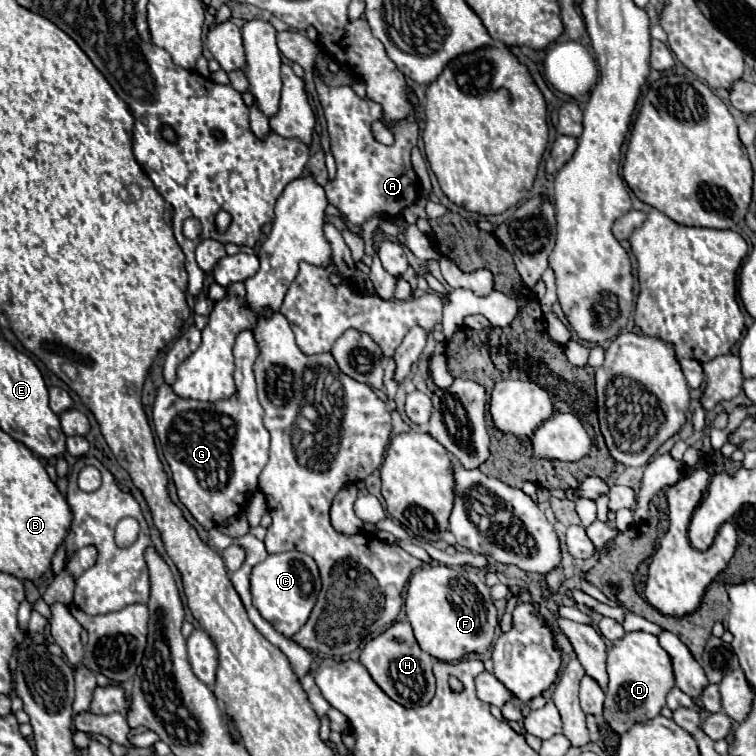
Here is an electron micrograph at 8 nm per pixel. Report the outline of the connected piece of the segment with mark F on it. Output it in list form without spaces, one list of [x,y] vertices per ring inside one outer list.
[[[444,564],[424,566],[410,576],[404,610],[420,648],[442,662],[456,662],[470,652],[486,652],[498,626],[490,588],[478,572]]]

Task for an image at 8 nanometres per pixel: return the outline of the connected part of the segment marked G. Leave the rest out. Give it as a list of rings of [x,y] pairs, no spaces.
[[[250,328],[242,330],[236,336],[236,344],[234,344],[236,394],[232,398],[216,400],[216,402],[200,402],[200,400],[180,398],[178,394],[172,392],[170,384],[162,384],[154,400],[152,420],[154,420],[154,428],[162,444],[164,458],[168,460],[172,468],[172,478],[178,490],[178,498],[190,510],[190,514],[208,530],[244,510],[254,490],[258,490],[258,476],[268,462],[270,434],[262,424],[264,410],[256,398],[256,380],[254,380],[254,362],[258,354],[260,354],[260,346],[256,342],[254,330]]]

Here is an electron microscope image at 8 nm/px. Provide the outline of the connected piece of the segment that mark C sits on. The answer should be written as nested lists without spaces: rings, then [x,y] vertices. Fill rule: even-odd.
[[[282,552],[270,554],[264,562],[256,564],[250,574],[252,584],[252,602],[266,622],[272,624],[282,636],[294,636],[310,618],[312,608],[320,592],[320,570],[316,562],[302,552]]]

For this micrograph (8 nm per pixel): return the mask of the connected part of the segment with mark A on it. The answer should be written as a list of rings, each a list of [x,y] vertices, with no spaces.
[[[314,76],[314,82],[328,122],[332,154],[336,158],[338,168],[336,180],[330,180],[324,186],[328,202],[334,204],[356,226],[362,226],[362,222],[372,214],[380,214],[382,218],[400,216],[402,208],[416,202],[418,194],[418,178],[410,164],[410,152],[418,140],[416,120],[408,118],[404,122],[390,126],[396,144],[378,144],[370,128],[374,120],[382,120],[382,108],[376,102],[360,100],[350,86],[330,88],[322,84],[320,76]]]

